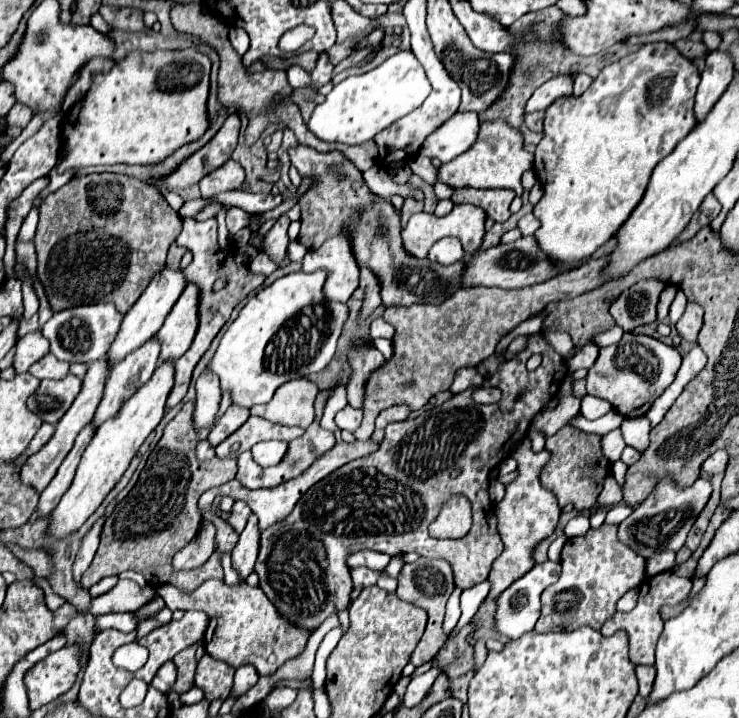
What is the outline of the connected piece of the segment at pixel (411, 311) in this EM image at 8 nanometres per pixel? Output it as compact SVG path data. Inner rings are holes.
M605 258L587 260L575 270L521 290L473 286L457 290L439 306L413 304L403 308L387 308L383 318L395 328L395 336L391 338L393 356L369 374L363 396L365 418L355 430L355 438L367 440L375 430L377 414L385 408L405 404L413 412L421 410L429 402L431 394L451 388L453 376L459 368L477 366L481 360L491 356L501 336L517 328L523 320L541 312L549 302L571 300L587 290L597 288L601 284L599 270L605 266L605 262Z

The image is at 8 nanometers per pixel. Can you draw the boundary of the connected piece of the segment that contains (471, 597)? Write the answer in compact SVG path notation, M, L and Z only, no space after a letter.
M485 580L485 582L477 584L477 586L473 586L473 588L463 590L463 594L461 594L461 612L463 612L463 614L461 614L461 618L459 618L454 630L449 634L449 638L453 638L463 626L469 624L469 620L473 618L473 614L477 612L477 608L481 606L481 602L485 600L489 588L491 588L491 586L489 586L489 582Z

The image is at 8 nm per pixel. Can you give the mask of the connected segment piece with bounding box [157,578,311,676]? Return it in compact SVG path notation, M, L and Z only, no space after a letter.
M207 580L203 582L195 592L181 594L171 584L157 586L157 594L165 600L165 604L172 611L177 609L187 611L191 609L203 610L209 616L209 626L205 630L205 652L221 662L227 662L229 666L241 666L241 664L253 664L261 676L273 674L287 658L299 654L303 646L307 644L307 638L311 634L301 634L297 626L289 626L285 622L275 606L269 602L269 598L263 594L259 586L227 586L223 580Z

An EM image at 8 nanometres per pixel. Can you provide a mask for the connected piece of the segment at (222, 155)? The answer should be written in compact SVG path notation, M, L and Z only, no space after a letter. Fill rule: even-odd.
M231 114L221 130L195 154L185 158L171 174L159 178L167 190L177 190L177 188L189 188L197 184L203 176L213 172L215 168L223 166L229 158L231 152L235 150L237 138L239 138L239 128L241 120L237 114Z

